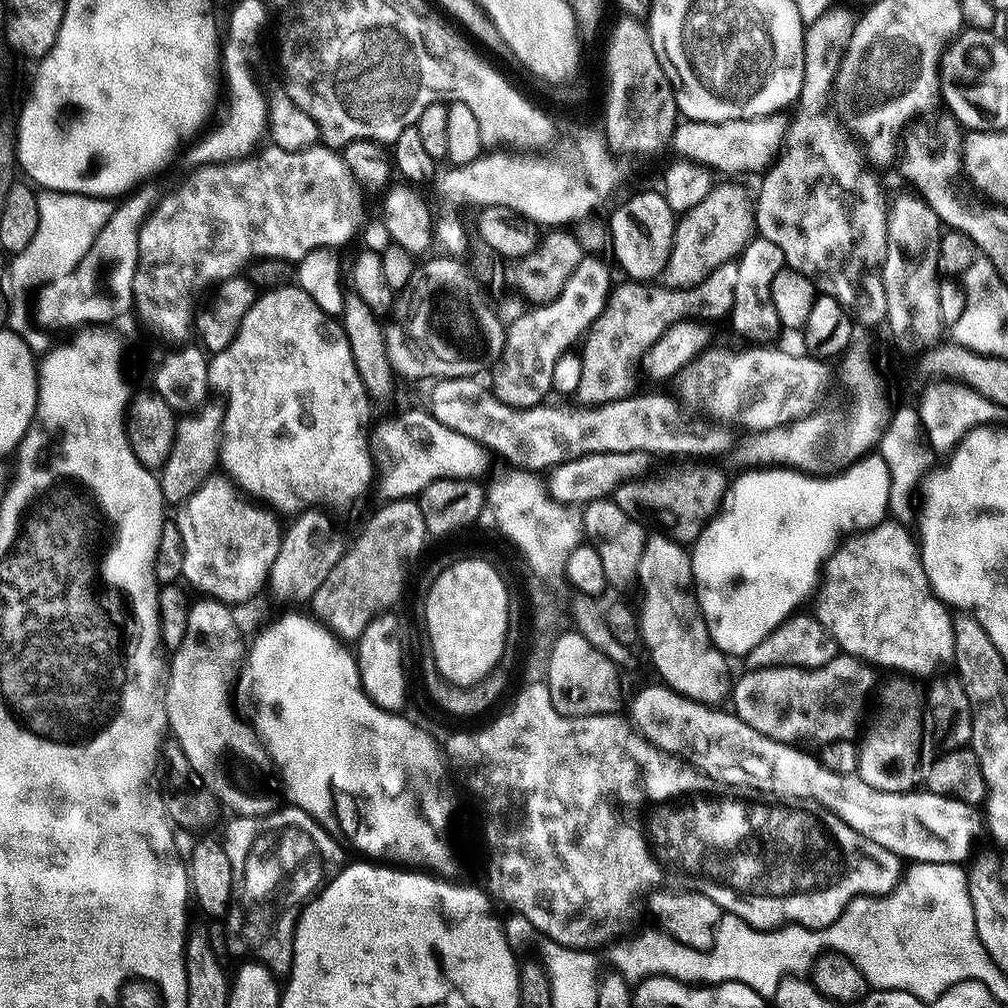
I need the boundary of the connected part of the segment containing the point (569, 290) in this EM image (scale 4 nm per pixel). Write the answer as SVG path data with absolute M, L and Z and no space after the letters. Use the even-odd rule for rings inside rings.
M586 254L582 262L570 274L566 286L561 292L555 293L541 308L529 307L517 321L507 325L504 336L504 349L500 352L500 361L496 364L496 373L490 379L490 387L493 395L503 404L511 408L535 408L545 403L544 395L553 391L551 378L553 377L554 364L562 354L573 347L572 340L579 341L587 333L598 314L602 314L604 304L608 300L610 283L608 284L608 268L592 254Z

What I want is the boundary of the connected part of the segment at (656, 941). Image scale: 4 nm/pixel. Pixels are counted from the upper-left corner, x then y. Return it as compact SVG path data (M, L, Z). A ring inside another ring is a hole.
M916 862L909 868L912 869L893 890L892 896L857 896L844 907L840 917L826 928L809 930L792 926L787 930L761 930L746 923L739 915L732 914L716 925L716 943L706 951L687 947L663 930L644 932L641 936L633 935L631 939L634 948L628 948L628 938L621 939L615 945L616 953L612 956L616 963L615 971L625 978L631 978L637 968L641 972L639 975L644 978L651 975L670 976L692 986L711 986L726 980L738 980L741 984L756 986L760 980L760 952L792 952L795 948L816 948L819 944L825 944L825 949L838 950L843 956L850 957L873 989L909 992L920 1002L937 1000L943 992L949 992L954 985L967 980L979 980L989 986L997 986L1006 980L1005 973L996 969L995 962L990 954L986 954L978 938L974 910L970 906L967 871L960 864L939 862Z

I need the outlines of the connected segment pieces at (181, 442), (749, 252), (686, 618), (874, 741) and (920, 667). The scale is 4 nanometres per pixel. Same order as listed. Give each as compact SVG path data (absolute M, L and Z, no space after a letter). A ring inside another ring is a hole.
M219 411L199 414L188 414L176 421L176 437L170 450L170 458L166 458L163 468L159 469L158 479L164 495L165 505L183 505L203 486L205 480L218 468L220 459L220 438L222 435L222 416Z
M757 235L745 246L738 257L738 282L732 287L734 302L730 309L732 328L740 336L745 336L745 341L753 345L768 346L773 343L776 335L782 332L778 310L774 310L774 298L770 294L770 286L774 282L774 274L785 268L784 255L774 242L766 237Z
M649 535L645 539L640 565L635 573L644 591L644 601L638 607L643 643L646 642L652 664L661 676L657 677L667 687L700 704L723 705L723 700L725 703L729 699L734 687L734 676L728 673L729 657L716 648L700 612L700 604L693 591L691 555L685 545L677 544L671 536L659 535Z
M900 678L904 680L888 680L885 682L884 685L880 688L880 693L876 696L876 709L872 712L872 721L867 724L866 727L863 729L865 740L859 741L858 747L860 749L860 762L858 765L858 776L861 776L862 779L865 780L866 783L869 784L869 789L878 791L878 792L910 792L913 791L913 788L915 786L923 785L924 783L924 774L926 771L926 759L924 760L924 756L931 757L933 755L932 752L932 746L934 750L934 744L931 739L924 740L924 732L922 729L920 729L920 696L918 693L915 692L914 689L912 689L913 681L908 678Z
M885 522L863 534L848 538L853 540L845 539L827 557L822 569L822 579L814 596L814 615L818 623L836 640L837 649L841 653L854 656L869 665L881 664L884 668L901 668L904 671L901 673L916 677L934 671L936 664L943 660L953 659L956 646L952 633L954 616L948 605L938 599L928 585L917 541L913 533L911 536L904 527L900 522Z

